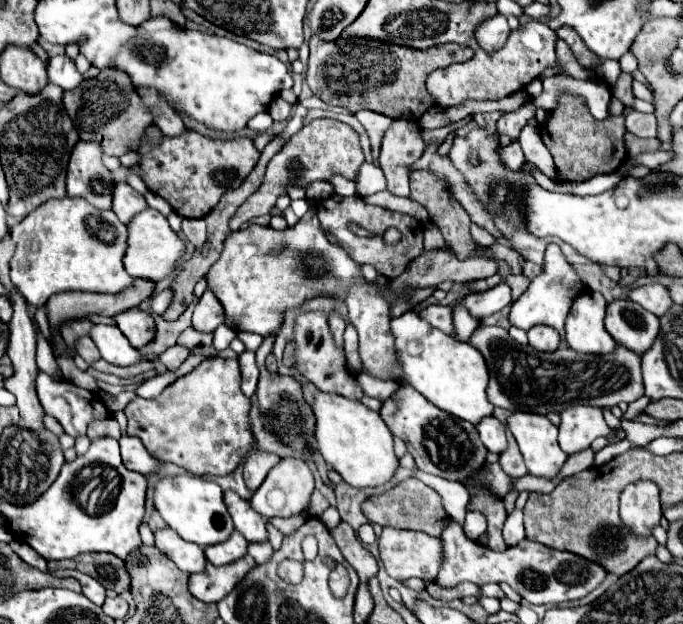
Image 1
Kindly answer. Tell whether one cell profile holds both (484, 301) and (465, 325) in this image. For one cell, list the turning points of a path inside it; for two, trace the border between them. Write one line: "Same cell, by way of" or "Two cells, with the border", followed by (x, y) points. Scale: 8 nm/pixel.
Two cells, with the border (473, 291), (473, 294), (465, 297), (463, 305), (474, 318), (481, 321)

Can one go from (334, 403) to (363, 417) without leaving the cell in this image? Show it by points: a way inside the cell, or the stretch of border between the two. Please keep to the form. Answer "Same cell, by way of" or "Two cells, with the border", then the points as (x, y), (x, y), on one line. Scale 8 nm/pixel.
Same cell, by way of (347, 415)

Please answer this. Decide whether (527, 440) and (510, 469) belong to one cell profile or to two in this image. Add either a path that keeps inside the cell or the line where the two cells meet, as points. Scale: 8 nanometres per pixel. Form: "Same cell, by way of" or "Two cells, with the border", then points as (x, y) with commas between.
Two cells, with the border (508, 432), (516, 439), (529, 473)

